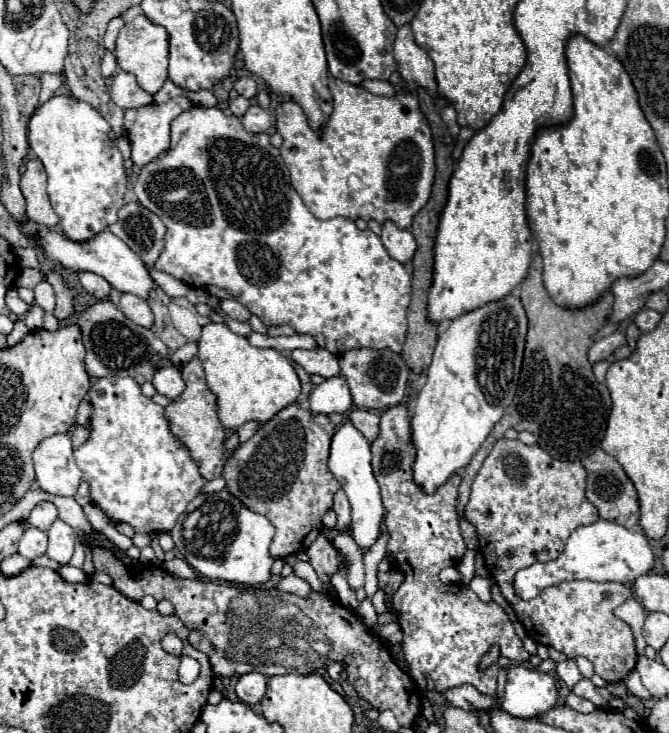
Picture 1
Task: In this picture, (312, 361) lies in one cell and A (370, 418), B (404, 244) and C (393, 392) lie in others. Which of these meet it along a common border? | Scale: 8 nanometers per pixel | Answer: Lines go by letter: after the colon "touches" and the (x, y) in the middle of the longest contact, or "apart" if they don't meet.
A: apart
B: apart
C: touches (339, 365)

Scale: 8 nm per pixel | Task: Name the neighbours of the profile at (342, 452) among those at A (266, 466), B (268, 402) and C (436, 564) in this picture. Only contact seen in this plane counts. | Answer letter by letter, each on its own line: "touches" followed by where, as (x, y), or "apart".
A: touches (328, 458)
B: apart
C: touches (377, 484)

